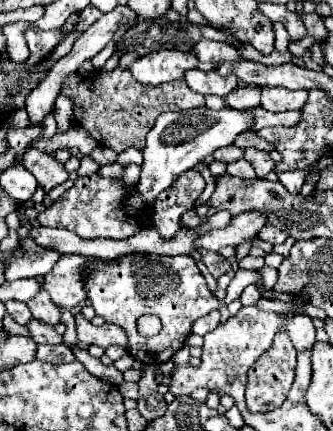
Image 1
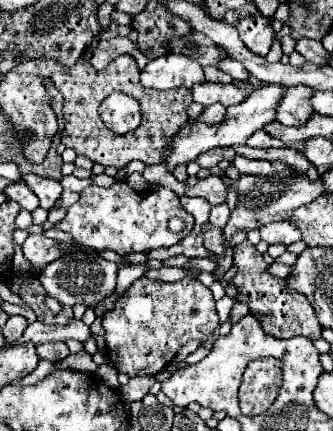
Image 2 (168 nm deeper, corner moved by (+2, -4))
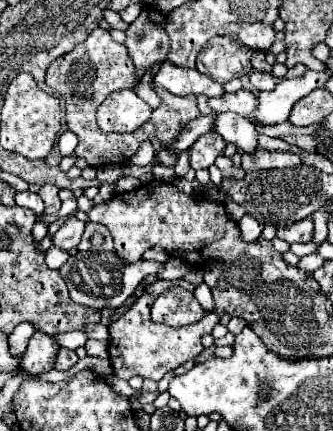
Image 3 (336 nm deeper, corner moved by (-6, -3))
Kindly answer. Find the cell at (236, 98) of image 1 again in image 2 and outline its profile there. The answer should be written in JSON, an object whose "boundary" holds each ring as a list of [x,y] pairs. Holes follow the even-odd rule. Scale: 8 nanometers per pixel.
{"boundary":[[[222,104],[208,106],[208,108],[204,108],[204,112],[196,118],[196,122],[200,122],[200,124],[216,124],[216,122],[220,122],[220,120],[224,118],[224,112],[226,112],[226,108],[224,108]]]}

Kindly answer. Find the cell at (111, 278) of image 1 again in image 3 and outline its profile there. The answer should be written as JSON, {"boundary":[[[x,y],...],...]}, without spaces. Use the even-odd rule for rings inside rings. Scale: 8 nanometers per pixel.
{"boundary":[[[156,281],[152,285],[148,285],[144,289],[144,293],[136,299],[136,303],[118,319],[110,325],[110,361],[114,367],[114,375],[120,379],[130,379],[134,375],[142,375],[146,379],[154,379],[160,381],[164,377],[166,371],[180,367],[182,363],[194,359],[196,355],[200,355],[200,351],[204,349],[200,343],[202,335],[208,335],[212,331],[212,327],[216,327],[220,323],[220,315],[214,311],[206,311],[206,315],[188,325],[188,327],[166,327],[160,323],[154,323],[150,319],[150,307],[156,301],[156,297],[172,287],[172,285],[180,285],[182,281]]]}

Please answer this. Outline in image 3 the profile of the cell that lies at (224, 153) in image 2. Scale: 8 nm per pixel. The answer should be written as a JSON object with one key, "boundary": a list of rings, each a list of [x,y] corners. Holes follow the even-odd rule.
{"boundary":[[[214,131],[202,135],[190,147],[190,165],[192,165],[192,169],[208,169],[214,163],[214,159],[224,153],[226,145],[228,143],[224,143],[224,139],[220,135],[216,135]]]}

